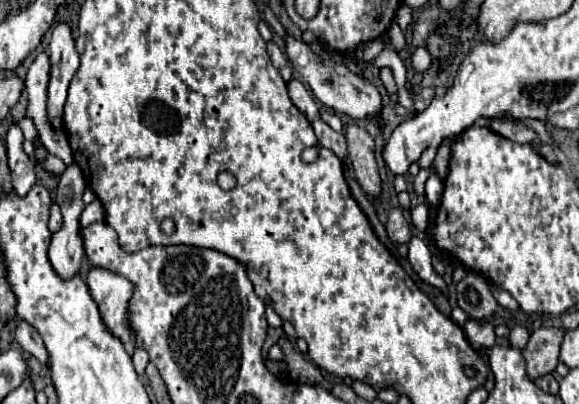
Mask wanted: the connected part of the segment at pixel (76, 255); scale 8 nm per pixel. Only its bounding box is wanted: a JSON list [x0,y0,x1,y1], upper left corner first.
[48,163,85,280]

